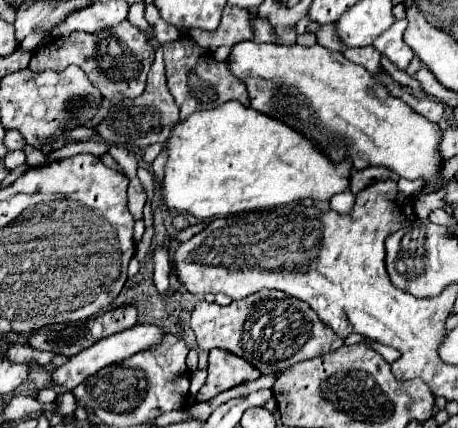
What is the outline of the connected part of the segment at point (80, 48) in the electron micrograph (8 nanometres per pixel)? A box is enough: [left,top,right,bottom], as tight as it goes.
[29,20,155,127]

